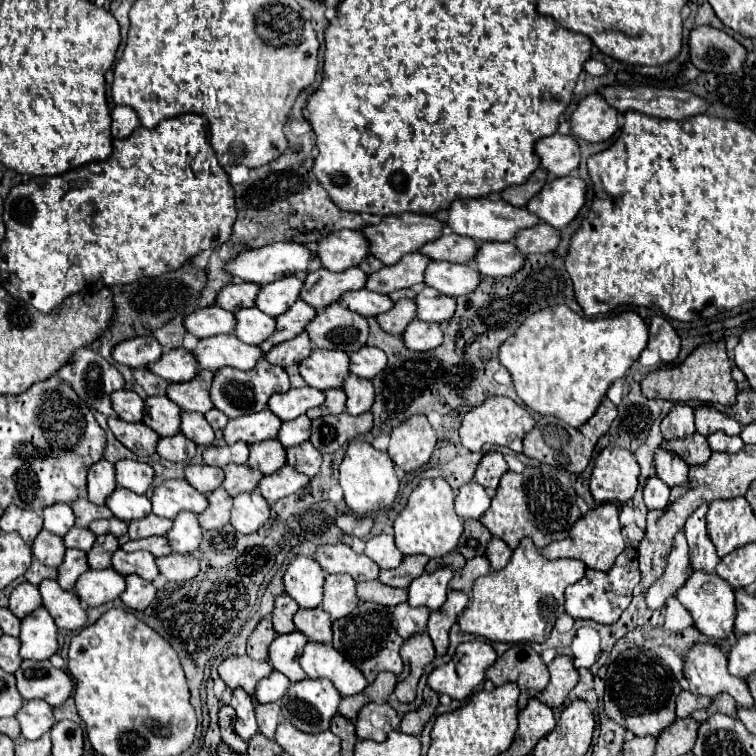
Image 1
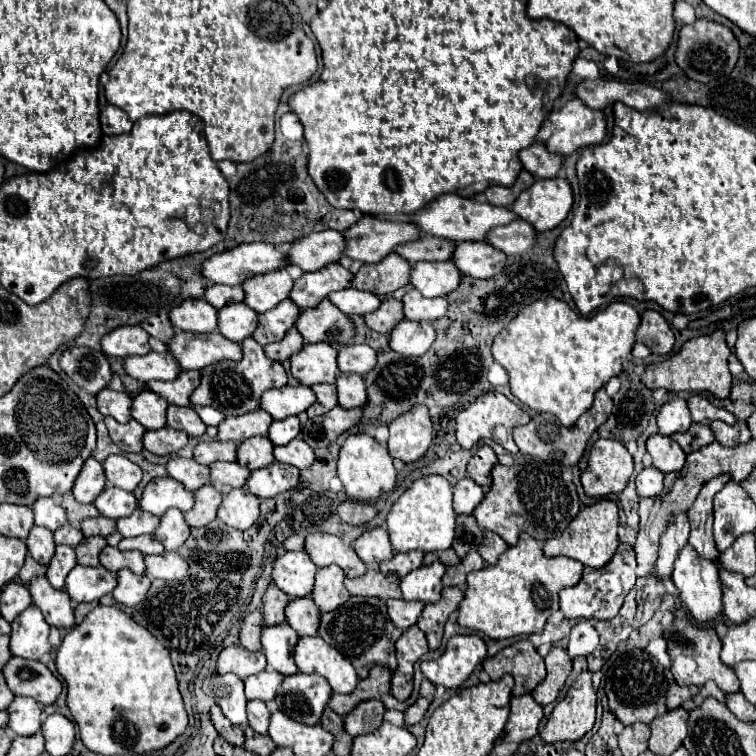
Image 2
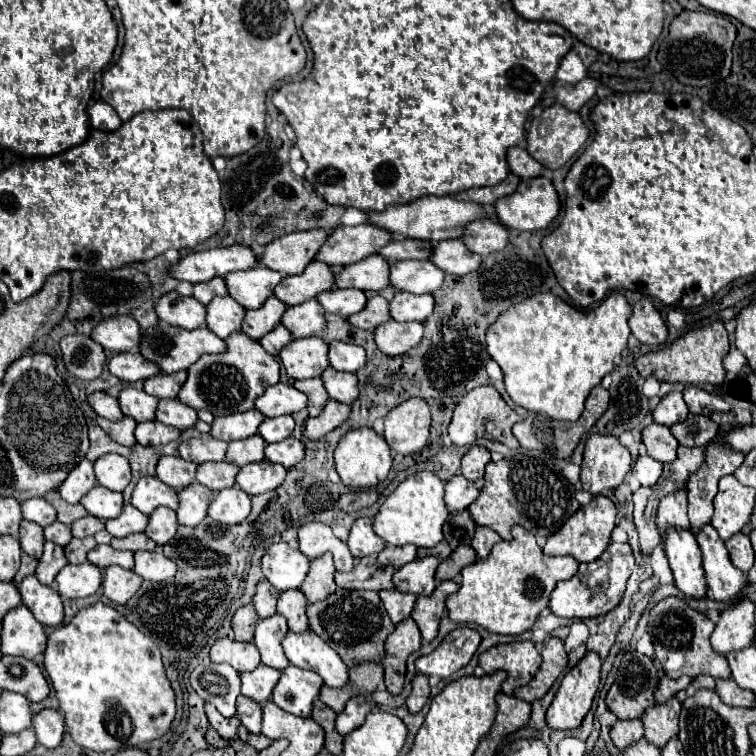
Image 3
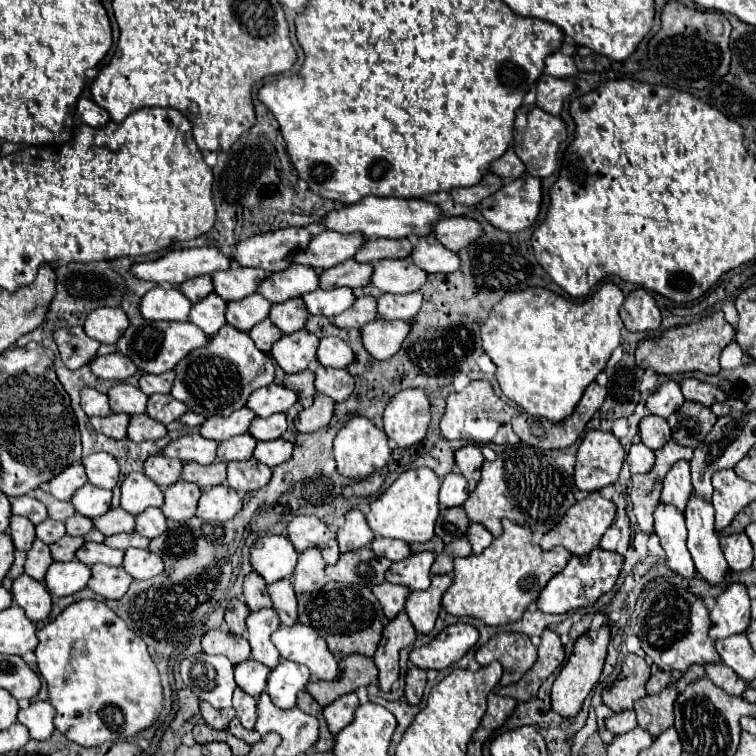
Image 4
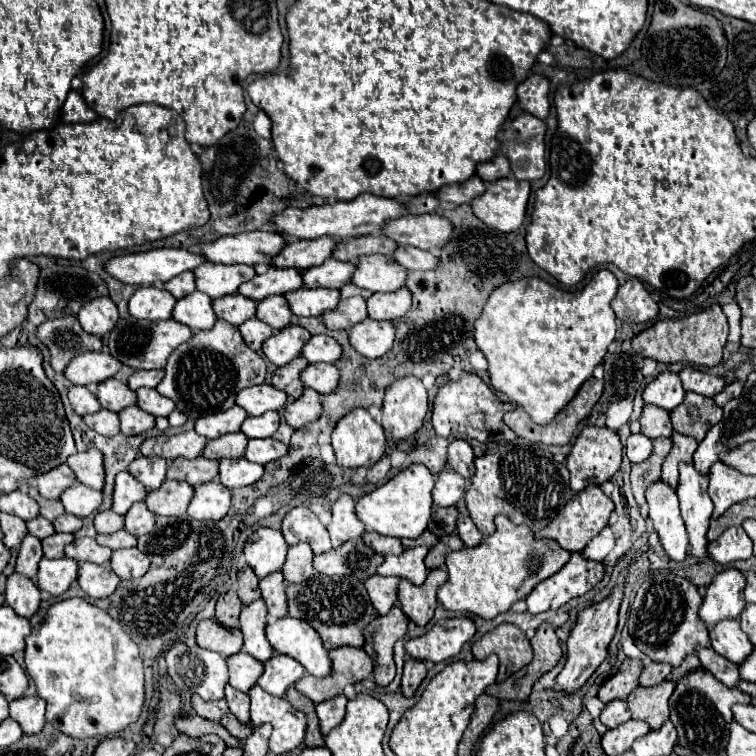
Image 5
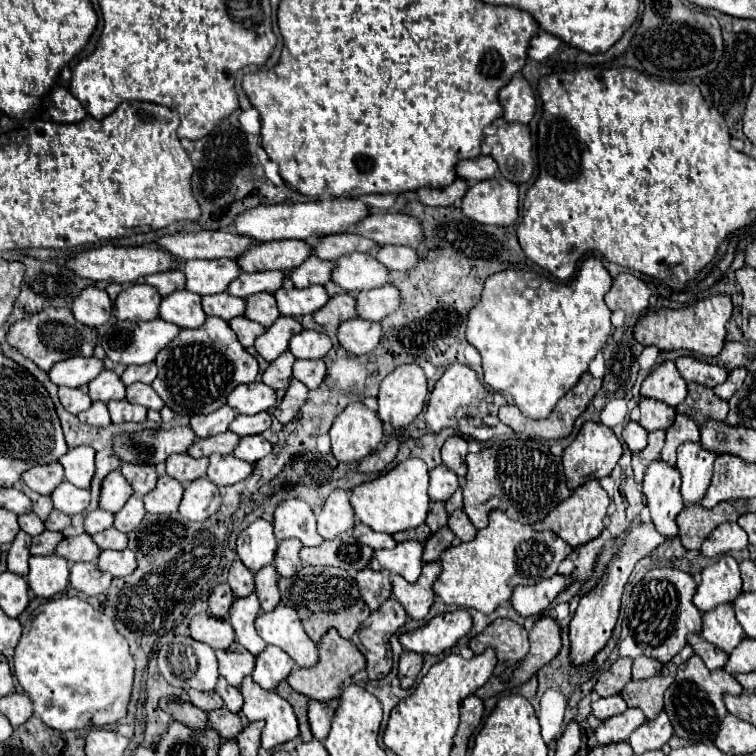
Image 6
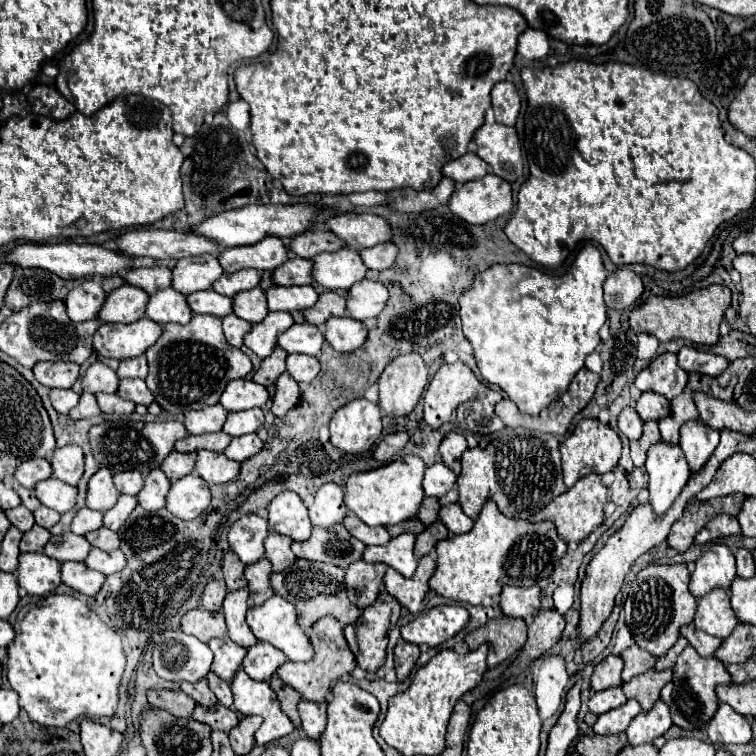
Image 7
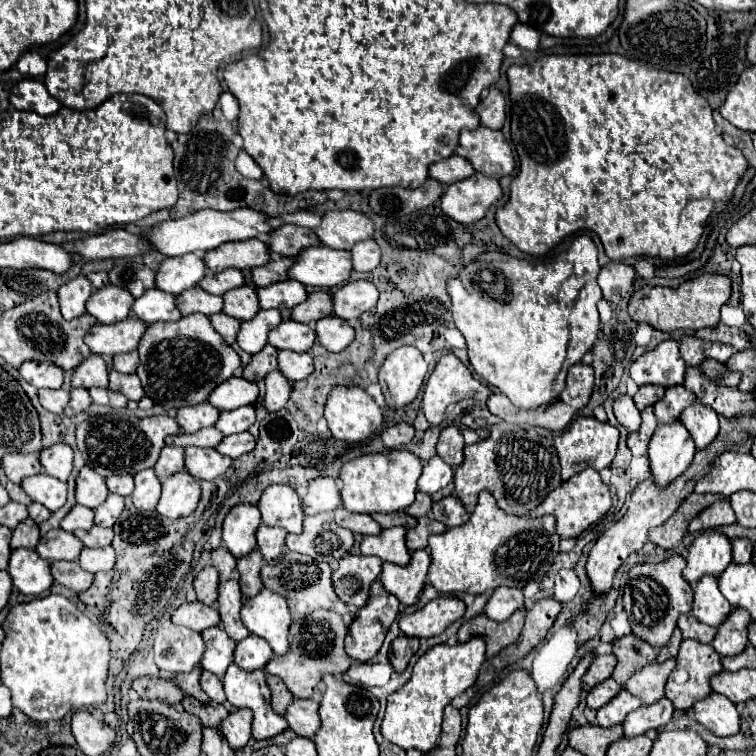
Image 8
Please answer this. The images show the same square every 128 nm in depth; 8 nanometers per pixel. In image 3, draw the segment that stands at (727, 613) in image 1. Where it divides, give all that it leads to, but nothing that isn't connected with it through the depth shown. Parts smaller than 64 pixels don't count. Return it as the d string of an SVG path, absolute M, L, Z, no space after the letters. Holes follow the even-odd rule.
M670 530L664 542L664 550L674 572L674 584L686 598L702 600L708 596L708 584L704 580L700 546L690 530Z

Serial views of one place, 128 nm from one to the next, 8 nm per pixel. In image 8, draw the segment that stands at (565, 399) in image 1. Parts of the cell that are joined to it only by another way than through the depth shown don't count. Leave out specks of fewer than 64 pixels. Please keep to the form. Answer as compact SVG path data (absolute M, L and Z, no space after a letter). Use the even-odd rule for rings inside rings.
M586 234L576 236L566 252L560 252L542 264L518 260L502 252L486 252L470 262L458 278L448 282L448 292L452 296L454 324L466 338L470 364L476 374L506 394L516 408L532 410L554 404L566 386L568 368L580 362L598 340L598 300L602 300L596 282L598 272L596 244Z

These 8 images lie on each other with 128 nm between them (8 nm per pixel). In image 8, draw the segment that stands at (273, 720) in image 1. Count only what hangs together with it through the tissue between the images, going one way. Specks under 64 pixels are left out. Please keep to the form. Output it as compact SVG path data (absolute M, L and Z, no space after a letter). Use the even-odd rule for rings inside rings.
M204 670L202 676L200 676L200 684L202 684L204 692L210 696L210 700L214 700L218 704L224 704L226 702L224 684L222 684L222 680L218 676L214 676L214 674L210 674L210 672Z

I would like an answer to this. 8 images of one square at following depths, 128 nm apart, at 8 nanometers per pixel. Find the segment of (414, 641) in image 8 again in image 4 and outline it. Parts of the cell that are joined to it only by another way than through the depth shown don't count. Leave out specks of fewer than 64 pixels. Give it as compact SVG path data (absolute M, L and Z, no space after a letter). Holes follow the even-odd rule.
M412 668L408 670L408 676L406 676L406 702L408 704L420 704L422 696L424 696L424 688L426 688L426 670L420 670L420 668Z

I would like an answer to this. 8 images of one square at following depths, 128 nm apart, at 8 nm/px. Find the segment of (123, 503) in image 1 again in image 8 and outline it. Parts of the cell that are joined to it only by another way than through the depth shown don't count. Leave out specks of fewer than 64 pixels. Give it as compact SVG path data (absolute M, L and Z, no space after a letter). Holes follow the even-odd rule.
M44 472L36 474L36 476L30 476L22 482L22 488L26 490L26 494L38 502L38 504L44 504L48 510L56 512L60 510L64 504L66 504L66 484L56 480L54 476L48 476Z

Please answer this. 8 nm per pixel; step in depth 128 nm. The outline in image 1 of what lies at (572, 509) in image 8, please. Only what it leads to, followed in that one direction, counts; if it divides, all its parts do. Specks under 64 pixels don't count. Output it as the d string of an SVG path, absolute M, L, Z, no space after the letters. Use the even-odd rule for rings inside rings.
M602 504L588 514L584 514L570 530L566 540L552 542L548 544L542 554L548 560L558 560L558 558L576 558L582 560L588 568L592 570L608 570L612 568L616 556L626 548L624 536L622 536L622 526L618 522L618 508L614 504Z

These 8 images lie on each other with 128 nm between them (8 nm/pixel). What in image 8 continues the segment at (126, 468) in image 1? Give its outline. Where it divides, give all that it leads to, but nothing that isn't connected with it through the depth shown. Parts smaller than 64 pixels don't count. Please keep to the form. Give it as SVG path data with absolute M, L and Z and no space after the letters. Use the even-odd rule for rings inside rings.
M54 444L40 452L40 464L46 474L66 482L72 474L74 450L68 444Z

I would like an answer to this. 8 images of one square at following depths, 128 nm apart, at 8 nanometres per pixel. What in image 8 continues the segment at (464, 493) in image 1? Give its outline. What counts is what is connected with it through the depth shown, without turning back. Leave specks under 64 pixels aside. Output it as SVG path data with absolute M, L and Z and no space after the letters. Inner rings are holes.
M434 456L424 464L422 476L418 480L418 490L424 494L434 494L442 490L452 480L452 476L452 468L440 456Z

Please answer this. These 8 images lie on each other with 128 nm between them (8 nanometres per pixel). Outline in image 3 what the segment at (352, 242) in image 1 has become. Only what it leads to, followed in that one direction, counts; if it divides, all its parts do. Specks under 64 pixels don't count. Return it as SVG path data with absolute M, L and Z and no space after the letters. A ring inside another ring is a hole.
M306 230L280 236L266 246L260 264L286 276L300 274L316 258L324 240L328 240L326 230Z

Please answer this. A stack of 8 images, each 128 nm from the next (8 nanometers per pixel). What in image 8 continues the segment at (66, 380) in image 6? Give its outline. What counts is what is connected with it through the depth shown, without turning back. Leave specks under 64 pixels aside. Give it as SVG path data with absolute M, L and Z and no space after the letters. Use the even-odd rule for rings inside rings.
M26 362L20 366L20 374L38 390L40 388L62 388L64 382L64 370L56 368L56 364L44 364L44 362Z

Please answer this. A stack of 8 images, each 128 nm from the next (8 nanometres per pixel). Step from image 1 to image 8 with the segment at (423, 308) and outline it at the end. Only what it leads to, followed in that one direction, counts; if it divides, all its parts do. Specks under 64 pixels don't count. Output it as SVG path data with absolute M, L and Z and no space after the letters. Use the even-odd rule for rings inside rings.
M356 280L344 284L334 296L334 314L350 320L354 314L364 314L370 308L370 302L378 300L378 288L368 280Z

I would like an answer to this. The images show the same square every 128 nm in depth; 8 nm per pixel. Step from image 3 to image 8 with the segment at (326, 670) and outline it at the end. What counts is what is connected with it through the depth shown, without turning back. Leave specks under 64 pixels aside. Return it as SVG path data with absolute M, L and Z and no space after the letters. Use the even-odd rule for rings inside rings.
M264 588L258 596L244 600L242 622L252 634L264 638L276 654L288 654L288 626L292 626L292 616L280 594Z

